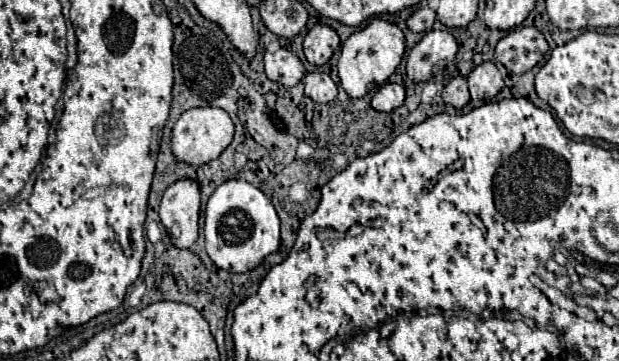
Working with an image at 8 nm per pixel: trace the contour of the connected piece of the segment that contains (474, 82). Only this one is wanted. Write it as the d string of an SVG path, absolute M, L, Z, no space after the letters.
M482 62L476 66L468 76L468 84L474 102L490 102L504 88L504 80L494 62Z

